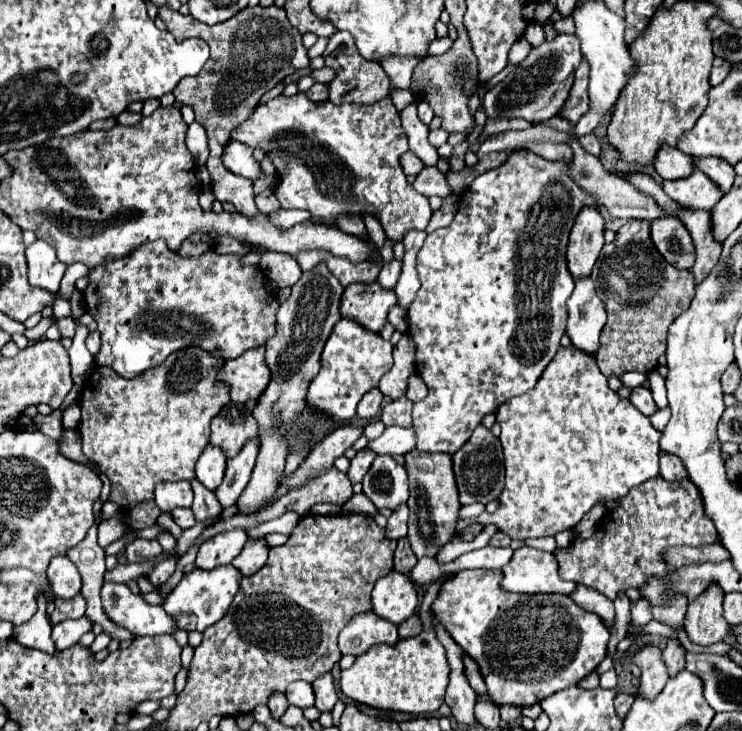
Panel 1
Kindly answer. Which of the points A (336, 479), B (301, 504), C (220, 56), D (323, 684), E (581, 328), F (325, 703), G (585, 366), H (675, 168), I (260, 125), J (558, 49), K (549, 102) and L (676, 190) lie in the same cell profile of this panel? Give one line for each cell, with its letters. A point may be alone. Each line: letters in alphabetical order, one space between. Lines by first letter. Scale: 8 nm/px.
A B
C
D F
E
G
H
I
J K
L

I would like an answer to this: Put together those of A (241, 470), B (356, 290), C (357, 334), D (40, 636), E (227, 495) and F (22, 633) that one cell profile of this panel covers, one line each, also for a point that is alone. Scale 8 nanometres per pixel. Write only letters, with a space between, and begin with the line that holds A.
A E
B
C
D F

